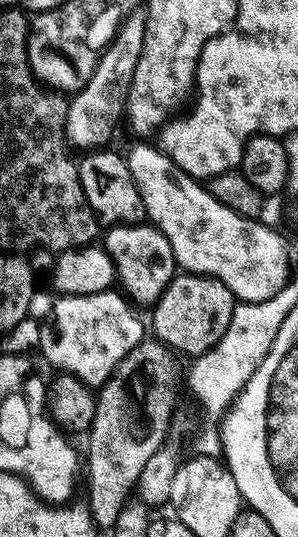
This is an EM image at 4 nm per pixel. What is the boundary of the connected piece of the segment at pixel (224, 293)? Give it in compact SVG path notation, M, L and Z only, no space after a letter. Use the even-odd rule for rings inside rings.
M175 274L168 289L153 306L153 334L158 342L177 349L183 356L197 357L212 349L224 337L225 330L232 321L235 304L234 294L219 279L214 279L211 275Z

